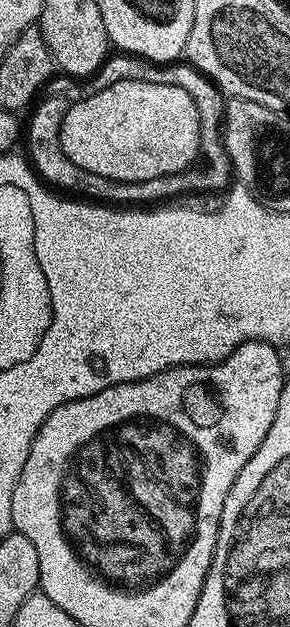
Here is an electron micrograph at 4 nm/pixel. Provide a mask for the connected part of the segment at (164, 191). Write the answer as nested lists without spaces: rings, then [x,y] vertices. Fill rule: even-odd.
[[[126,53],[108,54],[107,60],[91,75],[76,77],[74,75],[56,74],[48,81],[45,91],[48,96],[67,98],[70,101],[93,97],[101,89],[109,89],[109,85],[117,85],[117,81],[145,81],[146,83],[168,83],[177,85],[193,97],[193,105],[197,105],[199,114],[199,153],[201,162],[176,175],[157,177],[147,181],[147,187],[87,187],[86,198],[91,201],[110,201],[115,205],[155,205],[180,195],[196,195],[202,191],[222,192],[232,182],[233,168],[227,158],[227,147],[223,143],[223,113],[225,96],[203,72],[183,61],[172,61],[166,65],[152,63],[139,55]]]

